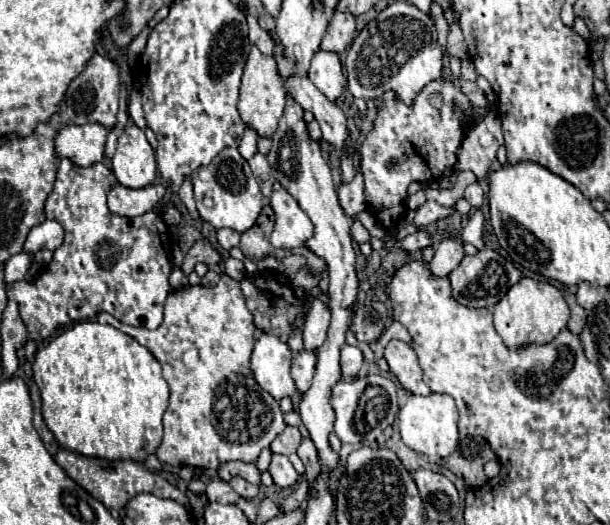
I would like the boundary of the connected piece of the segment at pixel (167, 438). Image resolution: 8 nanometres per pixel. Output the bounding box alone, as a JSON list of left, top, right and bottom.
[97,274,287,470]

